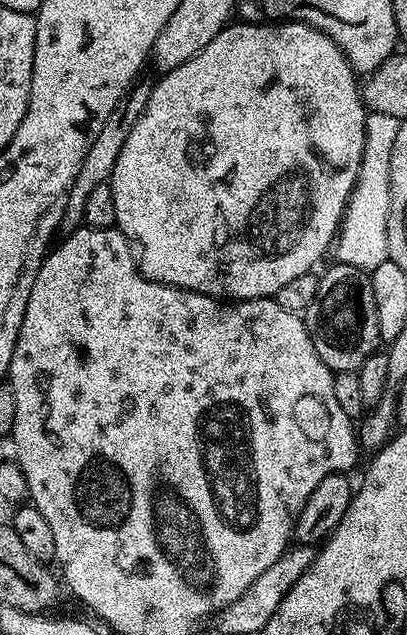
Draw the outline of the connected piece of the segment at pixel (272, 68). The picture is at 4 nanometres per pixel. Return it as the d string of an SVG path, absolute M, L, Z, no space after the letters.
M232 21L232 22L229 22L229 23L228 23L228 25L227 25L227 26L225 26L225 27L224 27L224 28L223 28L223 29L221 29L221 31L220 31L220 32L219 32L219 33L217 33L217 36L216 36L216 37L214 37L214 39L213 39L213 40L212 40L212 41L210 41L210 43L209 43L209 44L208 44L208 45L206 45L206 47L205 47L205 48L202 48L202 50L201 50L201 51L200 51L200 52L199 52L199 53L198 53L198 54L197 54L197 55L196 55L196 56L194 56L194 57L190 57L190 59L189 59L189 60L188 60L188 61L186 61L186 62L185 62L185 63L184 63L184 64L182 64L182 65L178 65L178 67L177 67L177 68L174 68L174 69L173 69L173 71L165 71L165 72L163 72L163 74L161 74L161 75L160 75L160 76L159 76L159 78L160 78L160 80L158 80L158 81L157 81L157 80L155 80L155 83L154 83L154 86L153 86L153 88L152 88L152 92L151 92L151 93L150 93L150 101L149 101L149 102L148 102L148 104L147 104L147 105L146 105L146 109L145 109L145 110L144 110L144 112L143 112L143 113L142 113L142 117L138 117L138 121L137 121L137 122L136 122L136 124L135 124L135 125L134 125L134 129L130 129L130 137L126 137L126 145L122 145L122 153L118 153L118 161L117 161L117 162L116 162L116 163L115 163L115 165L114 165L114 173L113 173L113 174L112 174L112 177L111 177L111 180L110 180L110 182L111 182L111 185L112 185L112 192L113 192L113 193L114 193L114 213L115 213L115 214L116 214L116 227L117 227L117 228L118 228L118 230L119 230L119 231L120 231L120 232L122 232L122 233L123 233L123 234L124 234L124 235L125 235L125 237L127 237L127 238L128 238L128 239L129 239L129 241L131 241L131 242L132 242L132 243L133 243L133 244L134 244L134 247L135 247L135 250L136 250L136 251L137 251L137 252L138 252L138 270L139 270L139 272L140 272L140 274L141 274L141 275L145 275L145 277L147 277L147 278L148 278L148 279L149 279L149 280L150 280L150 281L154 281L154 282L155 282L155 283L165 283L165 285L167 285L167 287L177 287L177 288L178 288L178 289L186 289L186 290L187 290L187 291L193 291L193 292L194 292L194 293L202 293L202 294L203 294L203 295L213 295L213 296L214 296L214 298L215 298L215 299L222 299L222 300L225 300L225 301L239 301L239 300L242 300L242 299L270 299L270 298L273 298L273 297L275 297L275 295L276 295L276 294L277 294L277 293L278 293L278 289L283 289L283 287L284 287L284 286L285 286L285 285L287 285L287 284L288 284L288 282L290 282L290 281L291 281L291 279L292 279L292 278L293 278L293 277L302 277L302 273L306 273L306 272L307 272L307 271L310 271L310 270L313 270L313 268L315 268L315 267L316 267L316 266L317 266L317 265L316 265L316 264L315 264L315 263L316 263L316 262L318 262L318 261L319 261L319 259L320 259L320 258L322 258L322 257L323 257L323 255L324 255L324 254L326 254L326 253L327 253L327 251L328 251L328 254L329 254L329 251L330 251L330 248L331 248L331 247L332 247L332 246L333 246L333 243L334 243L334 240L335 240L335 239L336 239L336 237L337 237L337 235L338 235L338 232L339 232L339 230L340 230L340 223L341 223L341 220L342 220L342 219L343 219L343 218L344 218L344 210L345 210L345 209L346 209L346 207L347 207L347 205L348 205L348 198L349 198L349 197L350 197L350 193L351 193L351 192L352 192L352 190L353 190L353 189L354 189L354 185L355 185L355 184L356 184L356 178L357 178L357 177L358 177L358 173L359 173L359 172L360 172L360 162L361 162L361 161L362 161L362 149L363 149L363 148L364 148L364 116L365 116L365 114L366 114L366 108L365 108L365 103L364 103L364 100L362 100L362 98L361 98L361 88L360 88L360 87L359 87L359 86L358 86L358 76L357 76L357 74L356 74L356 72L355 72L355 71L353 71L353 69L352 69L352 67L351 67L351 65L350 65L350 64L348 64L348 62L347 62L347 61L346 61L346 57L345 57L345 56L344 56L344 54L343 54L343 53L342 53L342 49L341 49L341 48L340 48L340 47L339 47L339 45L337 45L337 44L336 44L336 42L334 42L334 40L332 40L332 39L331 39L331 37L329 37L329 36L328 36L328 35L327 35L327 34L326 34L326 33L322 33L322 32L321 32L321 31L319 31L319 30L318 30L318 29L314 29L314 28L313 28L313 27L311 27L311 26L310 26L310 25L306 25L306 24L305 24L305 23L298 23L298 22L295 22L295 21L239 21L239 22L240 22L240 23L236 23L236 21Z

